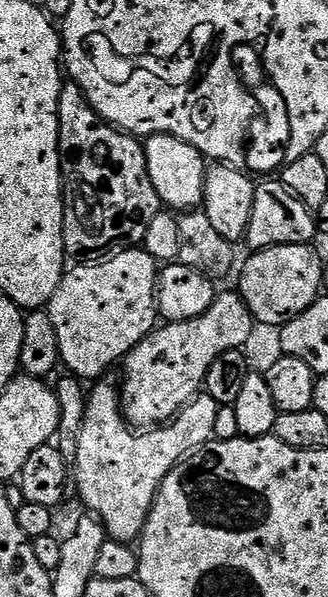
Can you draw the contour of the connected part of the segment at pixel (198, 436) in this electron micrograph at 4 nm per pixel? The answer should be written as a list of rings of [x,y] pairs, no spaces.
[[[106,382],[95,383],[86,397],[86,409],[80,426],[79,450],[76,451],[76,462],[72,467],[72,480],[73,483],[74,480],[78,483],[78,496],[86,503],[85,511],[98,517],[99,522],[106,528],[107,537],[134,542],[141,537],[150,508],[158,496],[158,488],[166,475],[191,452],[214,439],[216,414],[220,406],[216,398],[199,394],[190,403],[185,404],[173,420],[159,427],[137,432],[126,423],[122,415],[119,389],[115,385],[113,388],[110,384],[102,383]]]

